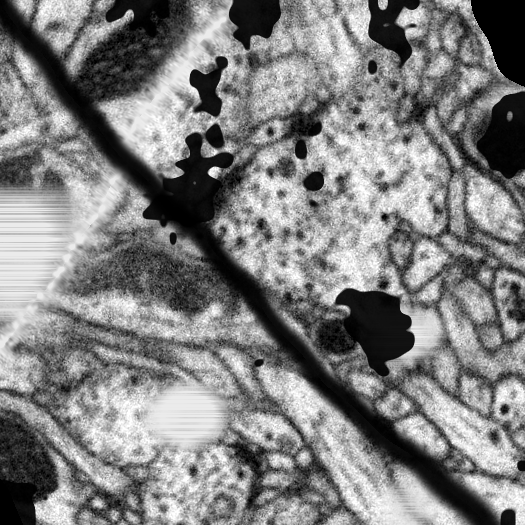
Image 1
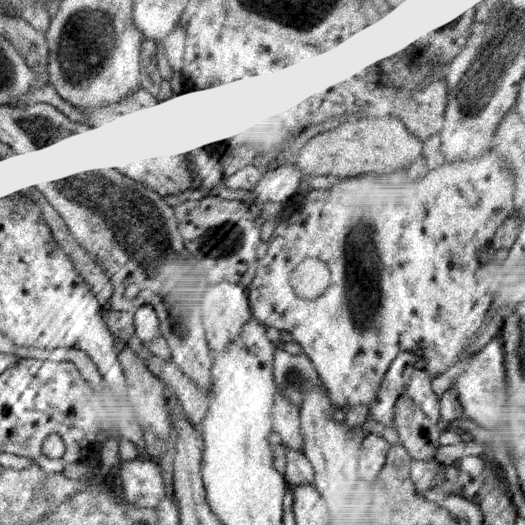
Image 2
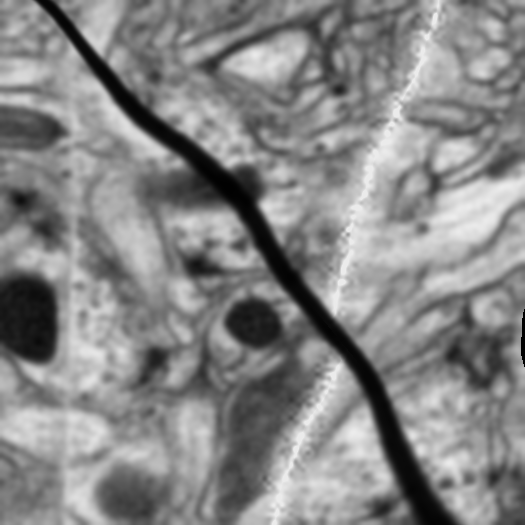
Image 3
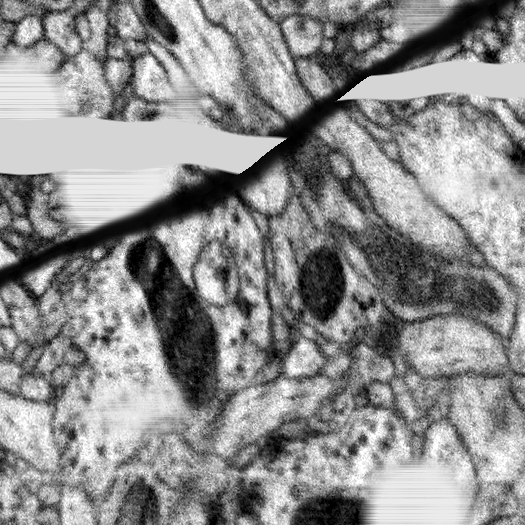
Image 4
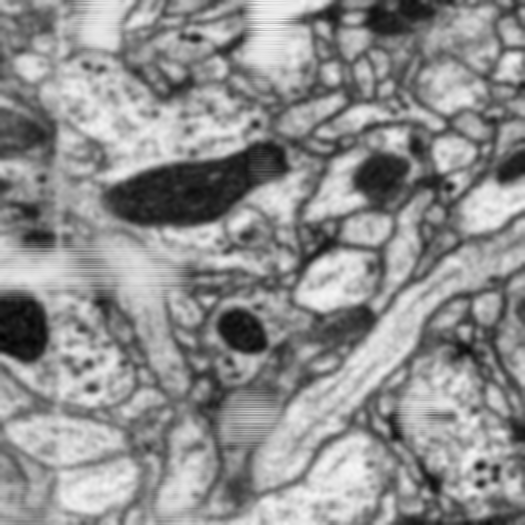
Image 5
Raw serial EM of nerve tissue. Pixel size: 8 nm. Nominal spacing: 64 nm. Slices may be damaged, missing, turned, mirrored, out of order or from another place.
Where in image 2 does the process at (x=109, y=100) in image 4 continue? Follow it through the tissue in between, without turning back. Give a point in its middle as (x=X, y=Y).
(x=397, y=515)

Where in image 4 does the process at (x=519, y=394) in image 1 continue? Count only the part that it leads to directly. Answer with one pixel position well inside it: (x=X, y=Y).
(x=58, y=26)

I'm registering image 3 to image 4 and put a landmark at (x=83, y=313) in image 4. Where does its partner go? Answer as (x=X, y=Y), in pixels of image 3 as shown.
(x=185, y=118)

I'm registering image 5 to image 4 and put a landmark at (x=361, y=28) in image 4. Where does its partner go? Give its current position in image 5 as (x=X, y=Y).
(x=496, y=367)

